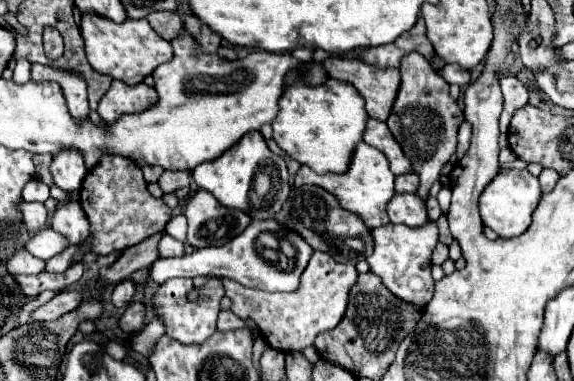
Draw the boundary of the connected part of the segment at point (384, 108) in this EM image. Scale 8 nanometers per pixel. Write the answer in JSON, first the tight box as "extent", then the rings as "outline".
{"extent":[323,58,401,122],"outline":[[[327,58],[323,62],[329,76],[351,84],[365,100],[371,118],[387,122],[401,86],[401,74],[395,68],[377,70],[355,58]]]}

